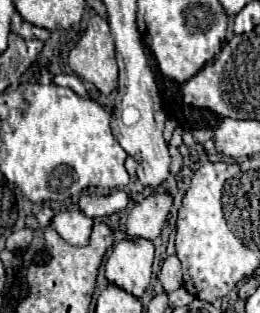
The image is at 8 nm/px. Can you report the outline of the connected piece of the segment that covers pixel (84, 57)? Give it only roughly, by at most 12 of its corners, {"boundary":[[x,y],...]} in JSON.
{"boundary":[[100,16],[68,54],[68,66],[110,94],[118,82],[114,38]]}

